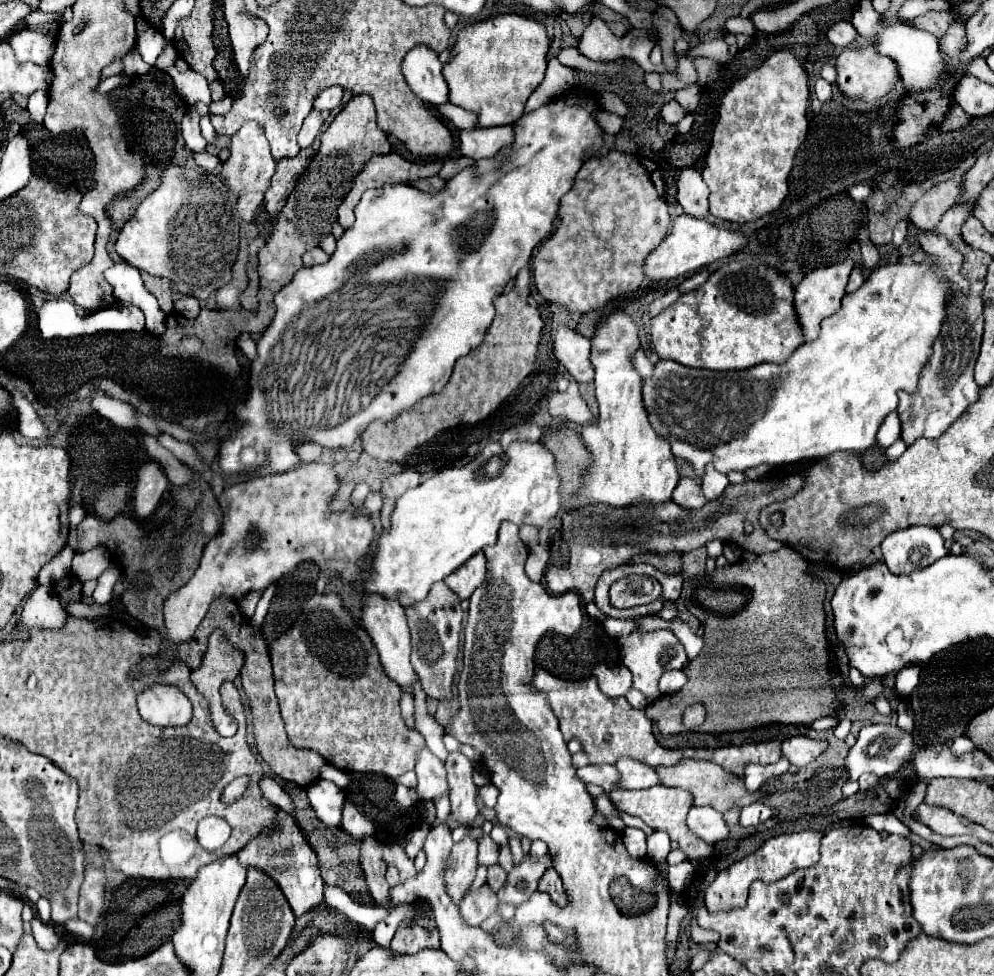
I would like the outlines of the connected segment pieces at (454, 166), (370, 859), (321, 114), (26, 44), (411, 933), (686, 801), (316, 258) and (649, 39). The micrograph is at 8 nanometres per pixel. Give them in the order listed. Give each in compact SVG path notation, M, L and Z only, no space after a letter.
M462 157L462 159L446 159L444 165L442 165L442 171L440 171L440 177L442 177L444 181L448 181L448 179L452 179L456 173L464 171L466 167L474 167L474 165L476 165L476 161L474 161L474 159L468 159L468 157Z
M362 837L360 843L362 843L362 847L360 847L360 865L362 865L362 871L364 871L368 893L380 905L384 905L388 911L392 911L394 907L386 905L388 903L388 889L390 889L390 885L384 879L386 861L382 857L382 845L378 843L376 837Z
M312 109L308 119L304 121L297 140L300 148L307 148L314 143L314 139L318 137L318 133L324 129L328 119L328 111L320 111L320 109Z
M24 29L18 35L12 35L8 41L14 47L16 59L20 63L32 61L42 67L48 67L56 49L56 35L52 31Z
M404 921L398 927L398 931L390 943L392 953L399 955L416 954L420 949L426 949L426 947L440 949L440 933L438 933L438 929L430 933L422 927L418 927L414 921Z
M654 785L648 789L616 789L610 793L610 799L616 801L618 807L624 809L626 813L640 817L648 827L666 831L670 835L670 839L676 841L690 859L702 859L702 857L708 857L714 853L714 847L706 847L706 843L702 843L702 839L698 839L686 825L686 815L692 807L692 795L688 791L672 789L666 785Z
M316 247L316 249L312 249L312 251L308 251L306 255L304 255L304 267L314 267L314 265L322 265L322 263L326 263L330 257L320 249L320 247Z
M594 17L580 37L578 51L580 55L592 61L614 61L620 57L628 57L628 59L634 59L646 73L652 71L652 73L676 75L678 69L668 69L666 65L650 63L648 55L654 45L656 45L656 39L646 29L634 29L626 37L616 37L602 19Z

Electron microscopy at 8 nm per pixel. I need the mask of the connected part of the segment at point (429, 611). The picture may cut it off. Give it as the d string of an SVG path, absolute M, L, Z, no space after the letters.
M440 581L432 587L430 595L422 603L416 603L414 607L406 609L406 617L408 617L408 627L412 633L412 663L414 663L418 677L420 677L422 689L424 689L426 697L442 701L446 707L450 707L450 699L454 695L452 681L454 681L454 673L456 673L456 657L458 657L458 649L460 649L460 629L462 629L460 599L444 581Z

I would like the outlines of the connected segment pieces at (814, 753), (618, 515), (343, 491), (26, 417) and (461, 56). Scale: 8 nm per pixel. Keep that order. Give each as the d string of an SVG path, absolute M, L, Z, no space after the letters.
M790 737L782 743L782 757L790 761L794 767L806 767L810 761L814 761L820 753L824 753L828 747L826 741L814 741L810 737Z
M802 475L782 477L782 479L778 479L778 485L774 485L774 481L744 481L744 483L738 483L738 485L730 483L718 499L708 501L700 509L678 507L670 499L670 501L666 501L666 503L662 503L658 507L656 505L646 505L646 507L636 505L634 509L632 507L614 509L610 505L588 505L584 509L566 513L566 515L562 515L562 537L564 537L564 541L570 547L570 565L568 565L568 569L546 571L546 575L544 575L546 577L546 587L552 593L564 593L564 591L570 591L570 589L578 591L582 595L582 599L588 603L588 601L594 599L594 585L596 585L598 577L602 575L602 571L618 567L618 565L624 565L632 555L644 553L644 551L652 551L652 553L668 553L668 551L688 553L688 551L698 549L700 545L704 545L704 543L708 543L710 539L716 539L716 537L722 539L724 543L732 543L734 541L738 547L748 549L748 551L758 553L758 555L770 553L770 551L778 551L784 543L776 541L776 539L770 539L766 535L766 531L758 523L758 515L770 503L782 501L782 499L794 495L802 485L804 485L804 477Z
M346 483L346 485L340 485L338 493L334 495L332 503L330 503L330 509L332 511L346 511L348 509L348 503L350 503L350 493L354 491L354 483Z
M12 395L12 403L20 411L20 431L22 431L24 437L46 439L51 436L48 427L42 423L42 419L38 417L38 413L34 411L34 407L26 399L22 399L20 395Z
M500 13L484 21L478 21L474 25L462 27L462 31L456 37L456 45L450 51L450 61L442 69L442 75L450 89L450 103L476 113L480 127L506 125L506 123L514 123L514 119L518 121L520 115L524 113L524 105L528 97L544 79L548 47L550 41L546 27L518 13Z

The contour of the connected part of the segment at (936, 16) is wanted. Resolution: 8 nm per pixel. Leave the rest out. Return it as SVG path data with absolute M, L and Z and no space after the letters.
M952 9L952 11L942 11L942 13L930 11L930 13L926 13L926 15L918 17L918 19L914 19L912 25L918 27L918 29L924 29L924 31L930 31L930 33L934 33L938 39L942 39L942 37L946 35L948 27L950 27L950 21L954 21L954 19L962 21L960 15L958 15L954 9Z

